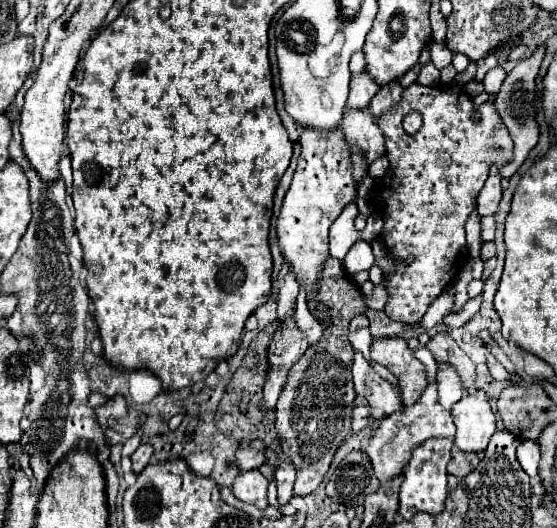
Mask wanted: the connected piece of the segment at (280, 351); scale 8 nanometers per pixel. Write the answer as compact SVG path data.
M286 318L284 328L274 336L274 342L270 344L270 362L272 370L268 372L268 380L264 384L264 410L274 412L278 394L282 386L286 384L286 376L290 366L304 354L308 348L308 342L304 340L302 332L296 326L294 318Z

